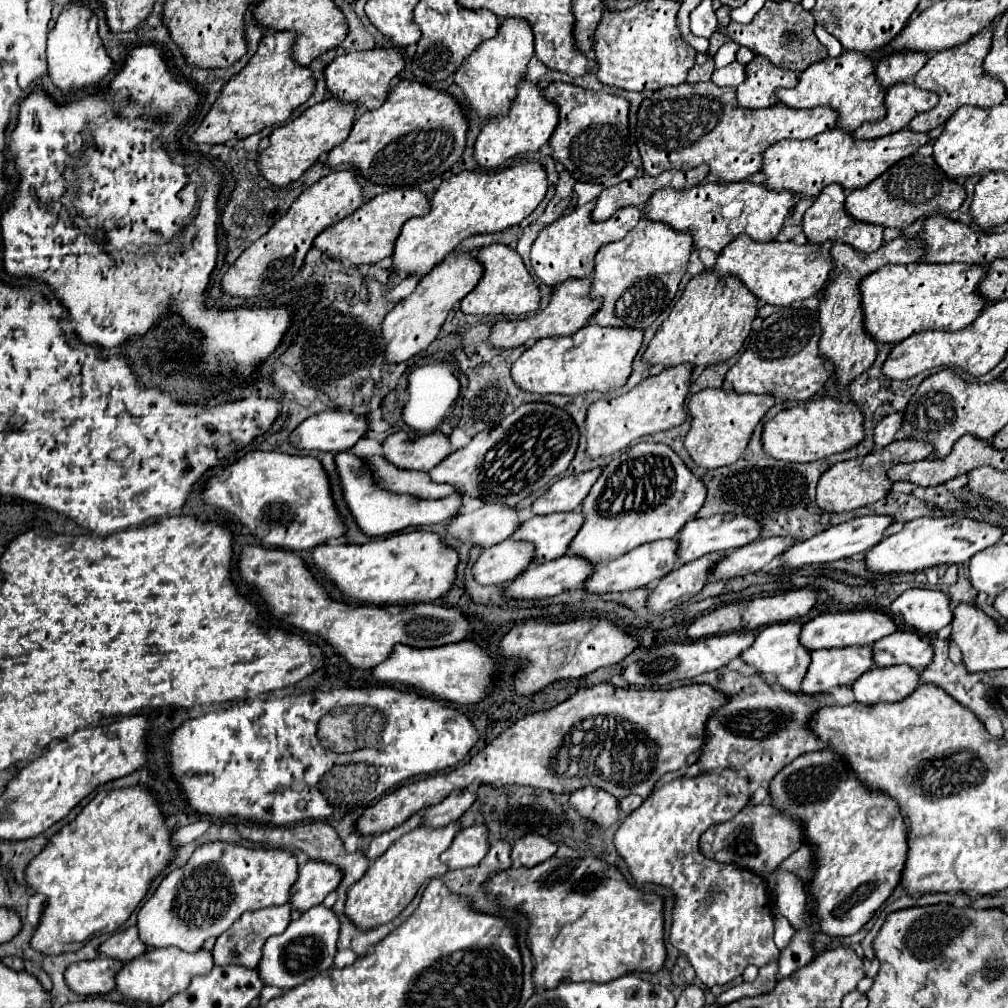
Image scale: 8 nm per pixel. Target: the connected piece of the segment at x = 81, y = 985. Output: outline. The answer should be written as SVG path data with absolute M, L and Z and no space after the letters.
M94 958L86 962L76 962L66 970L66 984L76 994L106 994L116 988L114 976L122 968L120 960L114 958Z

